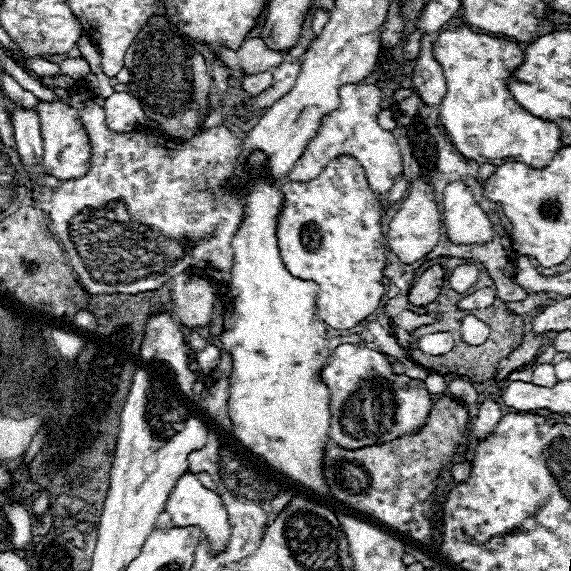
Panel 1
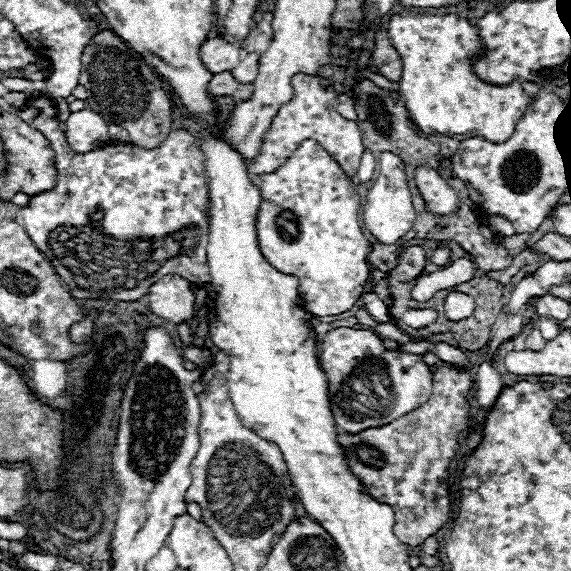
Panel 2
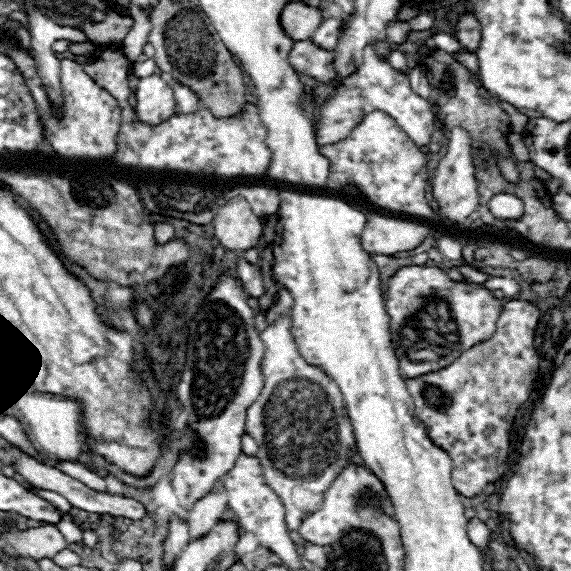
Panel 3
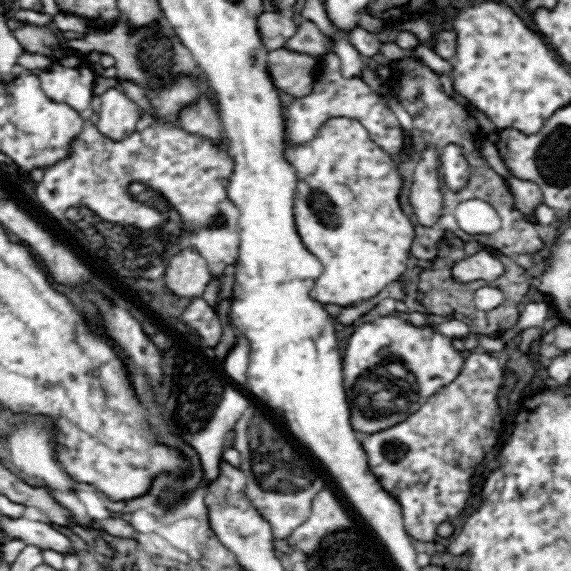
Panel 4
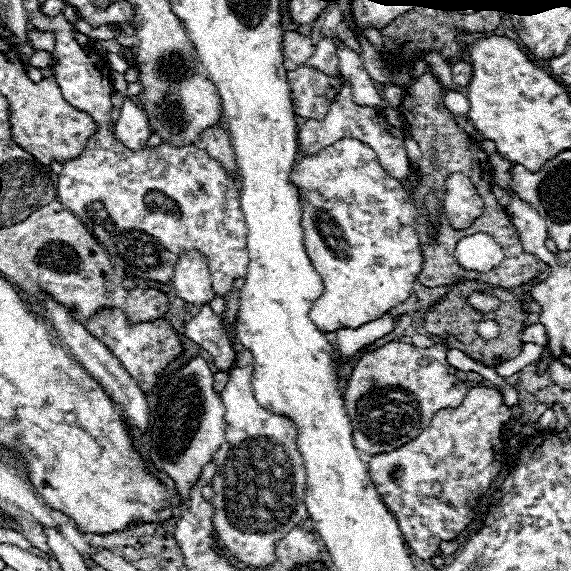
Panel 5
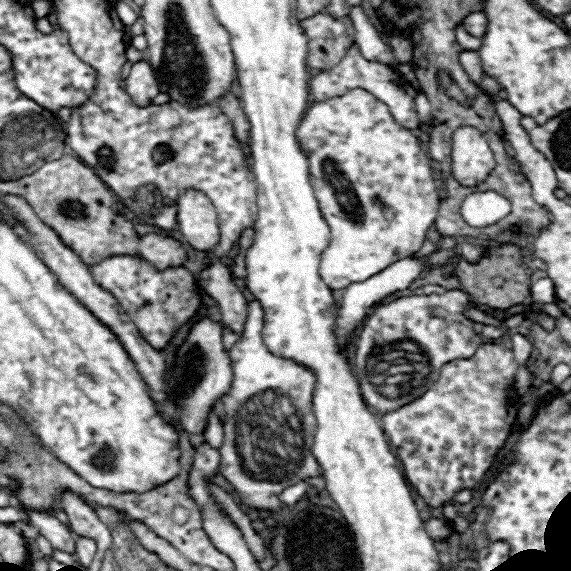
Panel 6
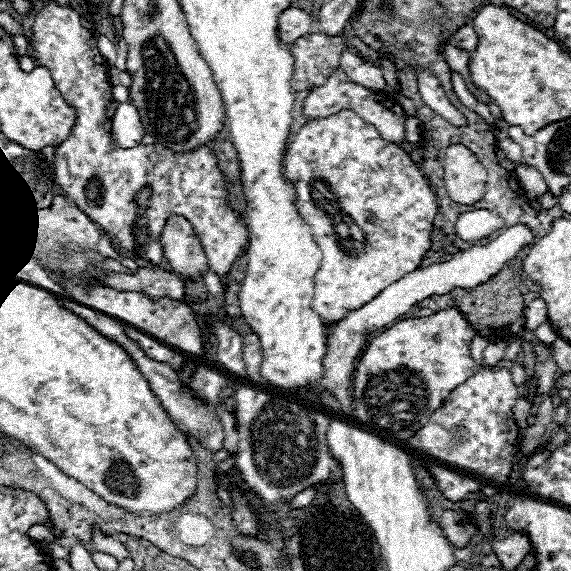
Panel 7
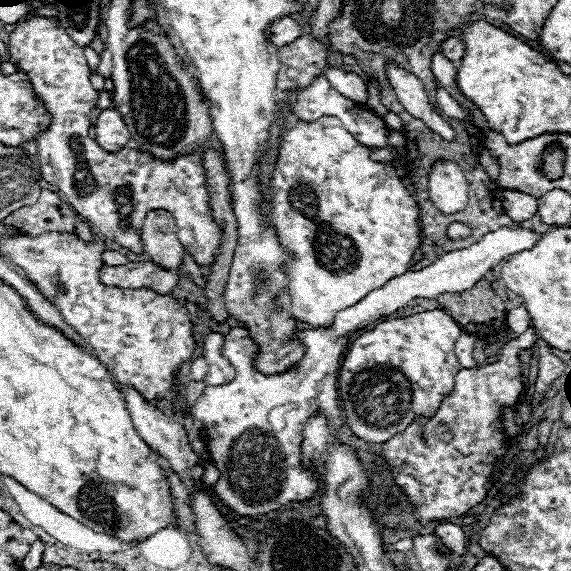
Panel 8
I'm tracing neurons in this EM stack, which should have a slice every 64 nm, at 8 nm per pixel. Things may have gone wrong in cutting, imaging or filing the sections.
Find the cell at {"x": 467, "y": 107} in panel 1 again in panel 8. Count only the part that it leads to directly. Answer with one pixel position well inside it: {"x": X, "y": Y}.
{"x": 523, "y": 95}

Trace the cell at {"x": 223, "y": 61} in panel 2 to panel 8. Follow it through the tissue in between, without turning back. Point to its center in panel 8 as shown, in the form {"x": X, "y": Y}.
{"x": 286, "y": 31}

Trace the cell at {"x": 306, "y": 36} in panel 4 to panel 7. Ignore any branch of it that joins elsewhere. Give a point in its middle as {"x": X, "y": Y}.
{"x": 333, "y": 18}

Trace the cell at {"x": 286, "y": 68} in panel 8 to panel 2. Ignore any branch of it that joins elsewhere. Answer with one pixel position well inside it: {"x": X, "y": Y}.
{"x": 223, "y": 84}

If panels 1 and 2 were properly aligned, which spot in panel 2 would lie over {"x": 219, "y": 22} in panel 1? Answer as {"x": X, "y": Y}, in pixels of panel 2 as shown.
{"x": 166, "y": 30}

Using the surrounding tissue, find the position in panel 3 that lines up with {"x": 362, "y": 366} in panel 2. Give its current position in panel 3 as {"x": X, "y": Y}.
{"x": 426, "y": 303}

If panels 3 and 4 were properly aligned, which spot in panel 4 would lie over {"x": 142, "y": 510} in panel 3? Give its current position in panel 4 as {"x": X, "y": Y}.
{"x": 119, "y": 527}

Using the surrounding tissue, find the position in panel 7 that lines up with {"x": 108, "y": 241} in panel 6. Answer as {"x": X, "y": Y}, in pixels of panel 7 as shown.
{"x": 100, "y": 281}

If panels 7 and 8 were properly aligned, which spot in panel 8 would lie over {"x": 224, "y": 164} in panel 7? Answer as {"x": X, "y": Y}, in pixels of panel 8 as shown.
{"x": 207, "y": 165}

